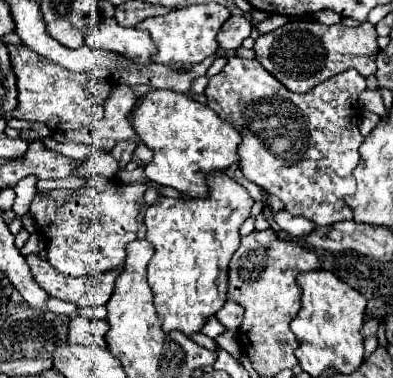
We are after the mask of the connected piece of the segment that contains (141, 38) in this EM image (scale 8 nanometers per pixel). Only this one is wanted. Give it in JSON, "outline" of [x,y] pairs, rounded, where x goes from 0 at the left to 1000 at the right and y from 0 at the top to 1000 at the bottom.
{"outline":[[[257,48],[257,58],[221,85],[221,116],[232,127],[262,127],[282,138],[313,138],[333,153],[384,169],[379,148],[394,143],[394,122],[374,85],[349,74],[313,74],[288,48]]]}

